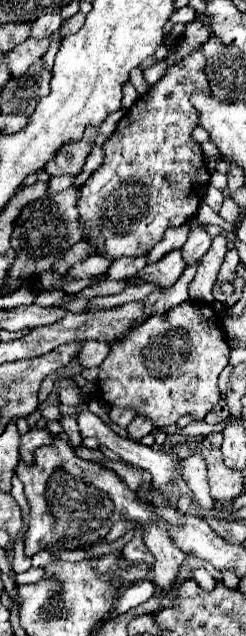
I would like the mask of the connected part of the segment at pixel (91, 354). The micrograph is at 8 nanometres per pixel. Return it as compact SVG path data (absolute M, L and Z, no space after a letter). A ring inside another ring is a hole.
M86 340L86 344L78 354L78 360L84 368L94 368L104 362L108 352L110 352L110 344L100 344L98 340Z

